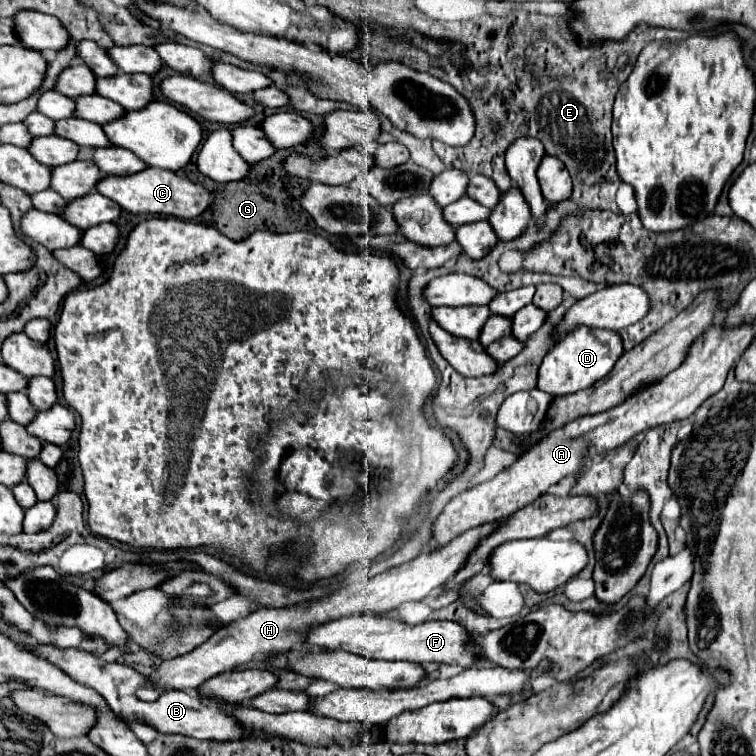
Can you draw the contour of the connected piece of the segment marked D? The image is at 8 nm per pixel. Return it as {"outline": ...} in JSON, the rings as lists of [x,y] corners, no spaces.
{"outline":[[[575,331],[575,335],[567,335],[555,351],[549,351],[539,365],[537,371],[537,389],[549,393],[551,397],[561,397],[561,395],[571,395],[583,389],[589,389],[595,381],[605,377],[615,361],[621,357],[623,345],[617,333],[613,331]]]}

